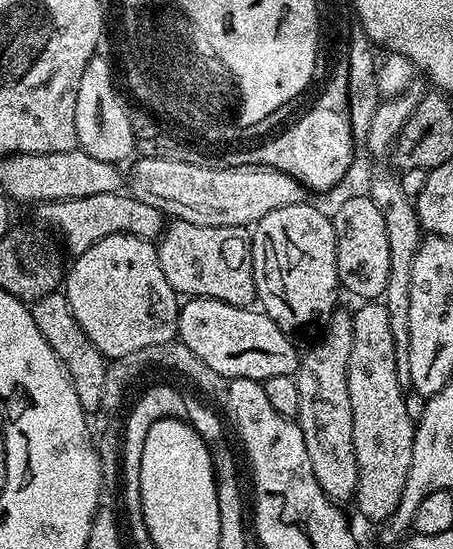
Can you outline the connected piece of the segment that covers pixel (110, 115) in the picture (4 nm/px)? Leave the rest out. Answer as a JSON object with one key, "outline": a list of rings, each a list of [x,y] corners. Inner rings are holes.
{"outline":[[[94,56],[86,63],[86,71],[82,71],[82,79],[76,88],[74,103],[74,123],[76,124],[76,143],[86,151],[86,155],[94,155],[94,159],[102,159],[113,163],[124,163],[128,156],[133,156],[138,140],[138,133],[132,130],[132,121],[116,94],[116,85],[112,82],[114,65],[101,57]]]}

